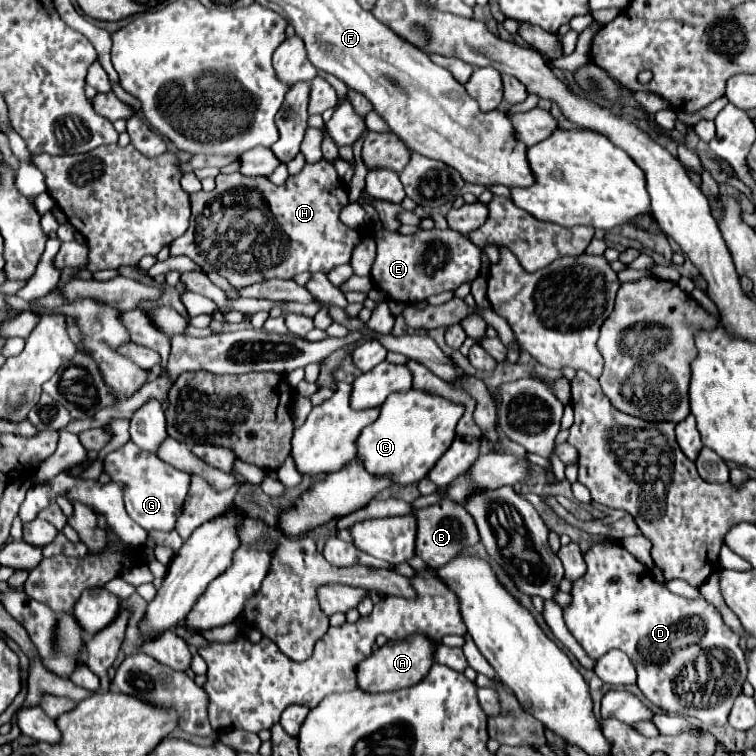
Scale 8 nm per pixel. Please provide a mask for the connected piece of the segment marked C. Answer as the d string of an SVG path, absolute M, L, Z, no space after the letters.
M409 389L405 393L391 393L381 405L379 419L367 425L357 443L357 457L367 473L387 477L393 485L419 483L437 459L449 449L455 437L455 425L463 415L463 407L443 397Z

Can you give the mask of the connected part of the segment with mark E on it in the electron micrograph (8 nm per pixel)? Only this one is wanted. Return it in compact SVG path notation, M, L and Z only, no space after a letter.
M451 229L419 231L413 235L401 235L393 231L377 231L377 259L371 269L375 287L385 289L389 299L403 301L407 305L437 295L447 289L457 289L465 281L473 281L481 267L481 249L471 245L469 237Z

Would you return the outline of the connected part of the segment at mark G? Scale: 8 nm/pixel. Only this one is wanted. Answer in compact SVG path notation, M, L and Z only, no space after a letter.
M127 441L117 451L109 453L103 461L103 469L109 473L109 477L113 481L127 485L125 509L135 523L139 523L147 531L149 529L161 529L161 531L173 529L177 515L181 513L181 505L185 501L189 485L191 485L189 473L177 471L175 467L159 461L159 457L155 453L147 453L131 441Z

